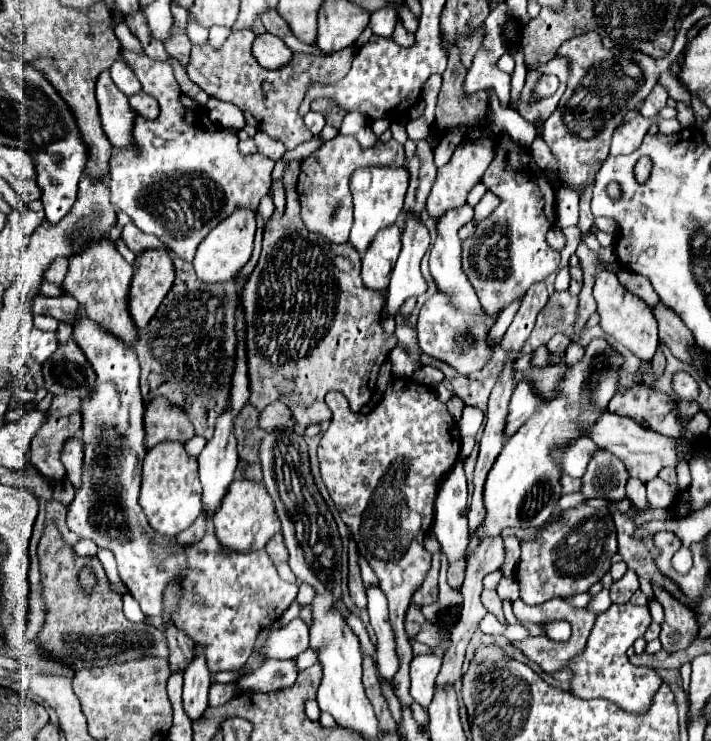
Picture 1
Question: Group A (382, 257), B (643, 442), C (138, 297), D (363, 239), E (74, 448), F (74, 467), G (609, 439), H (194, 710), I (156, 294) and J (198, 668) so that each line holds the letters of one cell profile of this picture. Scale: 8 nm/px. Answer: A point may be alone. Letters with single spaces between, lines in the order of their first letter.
A
B G
C I
D
E F
H J

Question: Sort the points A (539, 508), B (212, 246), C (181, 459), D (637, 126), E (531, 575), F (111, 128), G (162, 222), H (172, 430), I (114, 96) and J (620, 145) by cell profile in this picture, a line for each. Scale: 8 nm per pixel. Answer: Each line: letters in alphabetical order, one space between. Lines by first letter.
A
B
C
D J
E
F I
G
H

